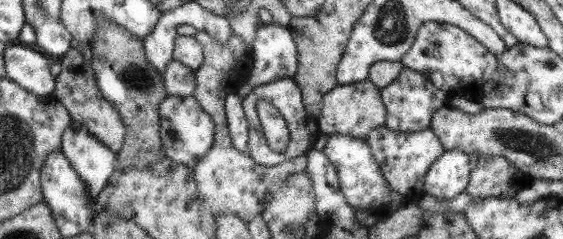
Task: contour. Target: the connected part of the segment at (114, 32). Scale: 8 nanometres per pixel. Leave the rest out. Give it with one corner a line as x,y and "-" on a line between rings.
103,16
96,20
96,35
94,35
94,39
91,47
91,67
94,74
96,74
100,93
119,112
125,126
126,141
119,152
115,153
118,164
121,163
121,168
130,166
144,170
146,167
150,167
152,163
156,163
157,160
165,157
165,153
162,152
163,146
159,133
161,123
159,108
161,102
169,94
166,93
166,88
164,87
163,75
148,64
146,55
144,55
142,39
132,37
132,34
128,33
126,28
110,24
110,21
106,21

